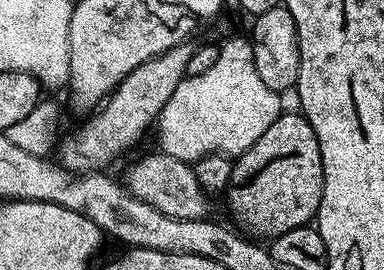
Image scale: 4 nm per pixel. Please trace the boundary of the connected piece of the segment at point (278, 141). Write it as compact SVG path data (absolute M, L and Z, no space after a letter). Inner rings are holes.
M284 111L282 115L278 116L276 121L257 138L253 146L249 146L247 150L241 153L231 165L231 182L225 189L225 197L227 196L227 208L231 211L231 216L236 220L234 223L237 225L240 233L246 234L251 238L263 238L259 236L267 236L266 238L274 238L285 234L294 228L301 228L310 225L312 221L319 215L319 203L321 202L321 194L323 193L323 167L321 166L321 150L317 146L317 134L313 134L313 126L309 126L307 119L303 117L298 111L289 112Z

